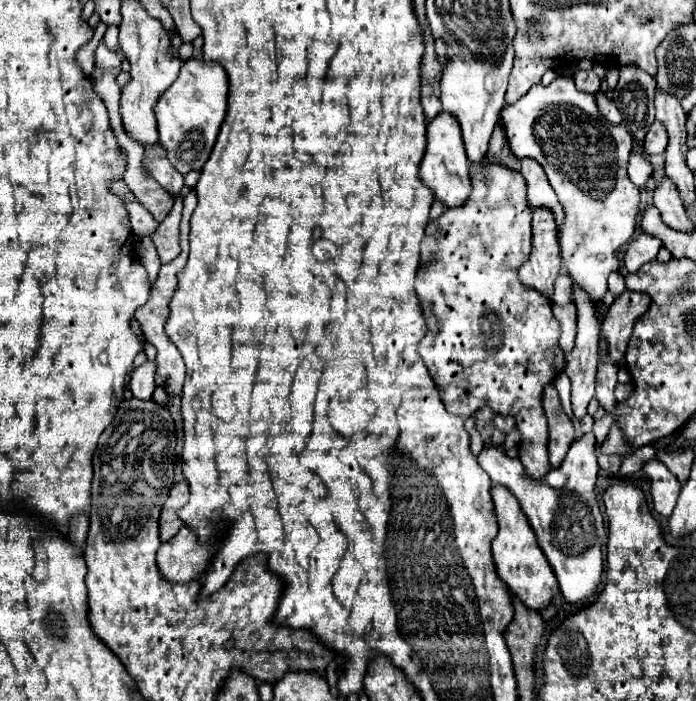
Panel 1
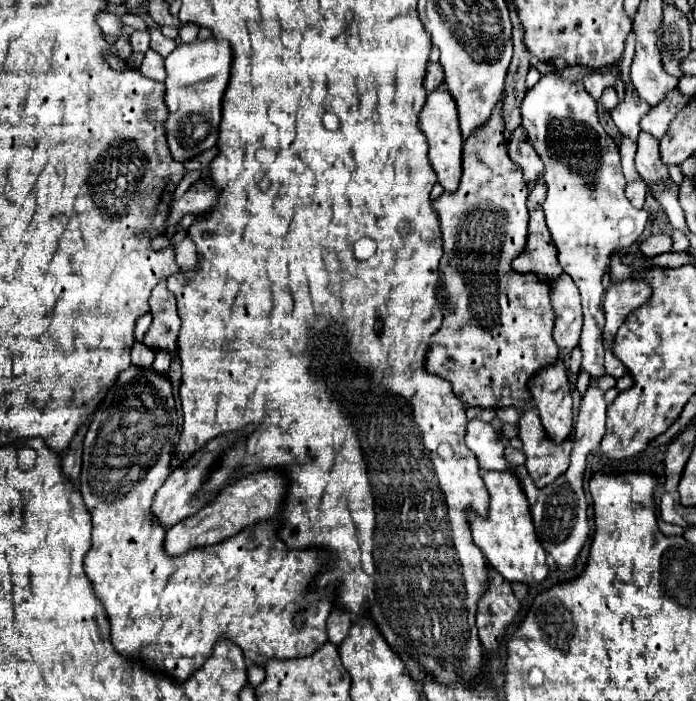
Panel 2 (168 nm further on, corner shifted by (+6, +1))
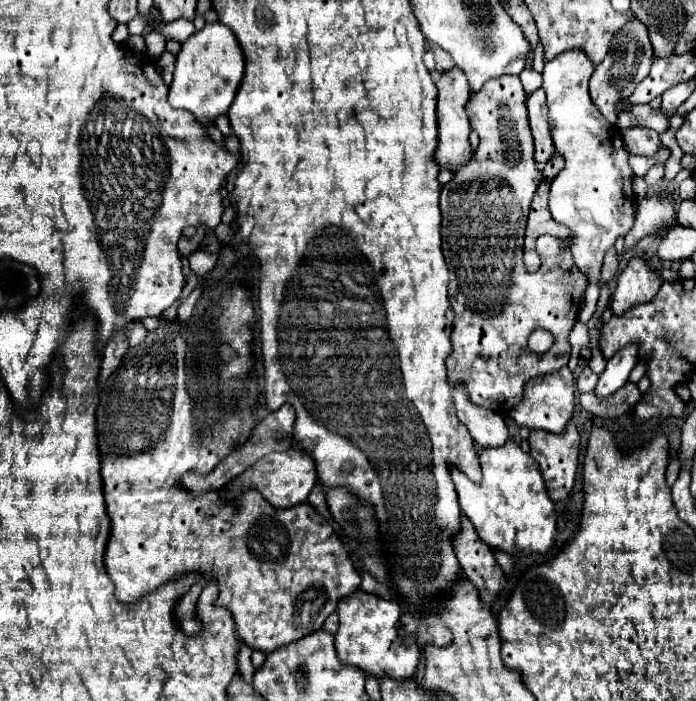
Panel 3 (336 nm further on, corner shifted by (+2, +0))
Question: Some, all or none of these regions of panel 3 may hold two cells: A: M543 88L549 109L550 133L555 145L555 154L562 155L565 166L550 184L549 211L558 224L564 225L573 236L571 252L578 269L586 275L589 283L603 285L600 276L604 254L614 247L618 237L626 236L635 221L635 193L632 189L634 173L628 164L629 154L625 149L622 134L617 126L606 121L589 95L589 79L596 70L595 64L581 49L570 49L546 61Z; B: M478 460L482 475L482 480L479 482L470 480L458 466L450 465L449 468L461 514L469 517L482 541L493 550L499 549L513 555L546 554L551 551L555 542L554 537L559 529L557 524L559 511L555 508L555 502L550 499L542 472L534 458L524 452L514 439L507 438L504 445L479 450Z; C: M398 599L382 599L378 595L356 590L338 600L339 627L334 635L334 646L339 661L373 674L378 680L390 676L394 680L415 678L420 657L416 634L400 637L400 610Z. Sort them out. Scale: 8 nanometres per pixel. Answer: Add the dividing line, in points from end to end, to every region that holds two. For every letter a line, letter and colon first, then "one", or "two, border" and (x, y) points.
A: one
B: one
C: one

